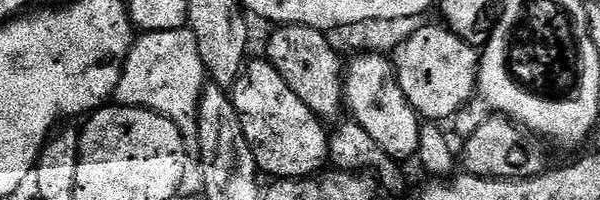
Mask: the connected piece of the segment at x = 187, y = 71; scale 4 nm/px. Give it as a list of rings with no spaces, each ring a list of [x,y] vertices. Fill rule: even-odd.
[[[187,26],[169,31],[141,34],[128,50],[124,73],[116,86],[115,102],[121,107],[145,107],[164,115],[183,133],[185,140],[197,138],[200,99],[204,95],[206,72],[198,53],[196,34]],[[141,38],[141,39],[140,39]]]

